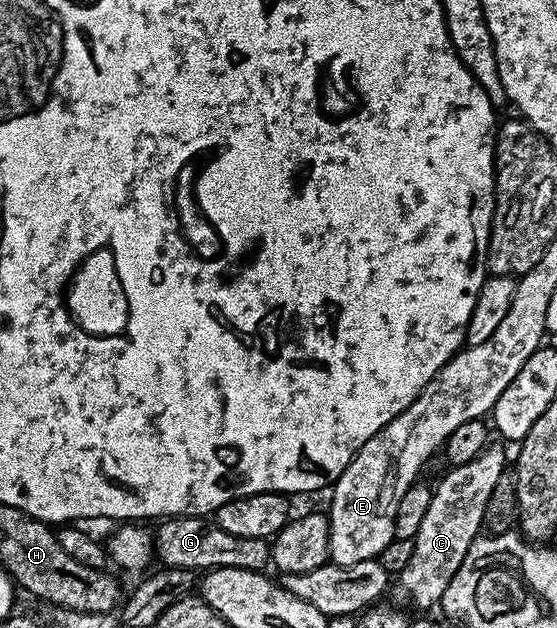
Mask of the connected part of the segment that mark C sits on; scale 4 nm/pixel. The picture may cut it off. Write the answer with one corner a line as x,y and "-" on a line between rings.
490,444
479,456
475,456
475,460
446,469
441,483
436,484
418,534
413,539
411,560
407,568
396,575
391,590
391,594
398,598
398,603
410,602
418,606
421,612
429,612
432,606
440,603
443,592
447,592
447,584
451,584
455,572
459,572
459,564
463,564
463,556
467,556
471,544
482,533
487,499
491,497
499,476
506,473
506,447
501,446

